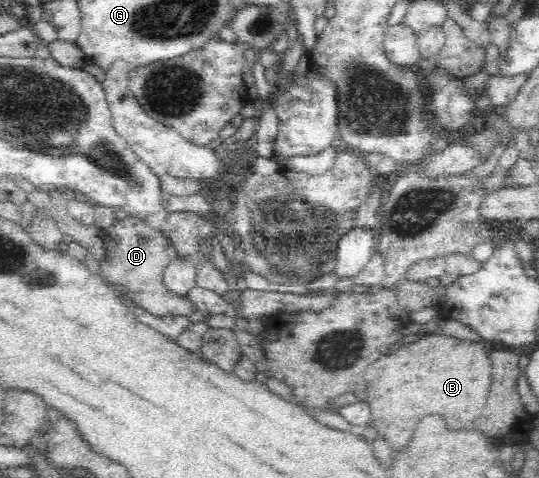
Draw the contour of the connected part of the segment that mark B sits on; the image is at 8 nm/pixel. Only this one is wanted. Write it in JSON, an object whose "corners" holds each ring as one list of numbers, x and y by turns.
{"corners":[[428,333,420,335,420,339,413,343,406,343,395,353,386,354,368,366,365,375,368,397,366,403,372,409,372,423,376,425,378,433,386,437,394,451,400,451,408,439,412,437,414,427,426,415,442,415,450,429,466,429,470,423,482,415,486,399,492,385,492,362,490,352,480,340,466,341,442,333]]}

